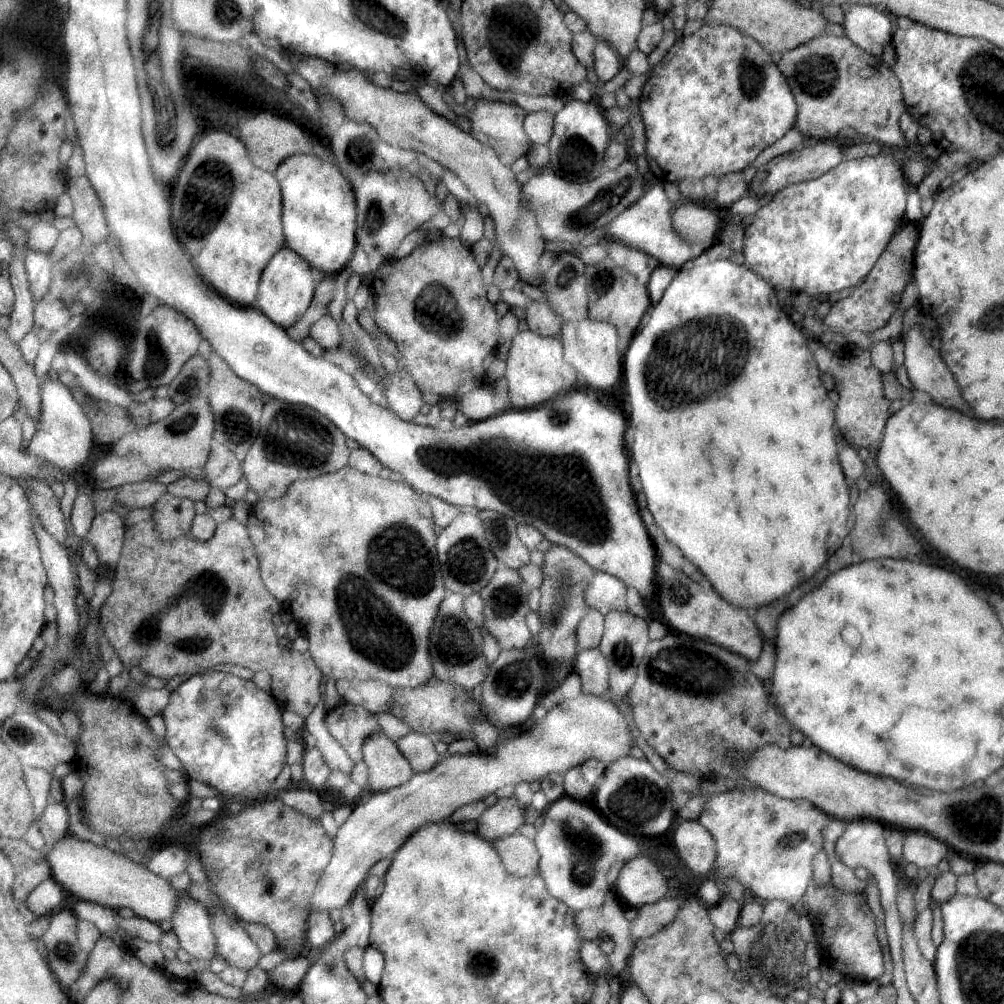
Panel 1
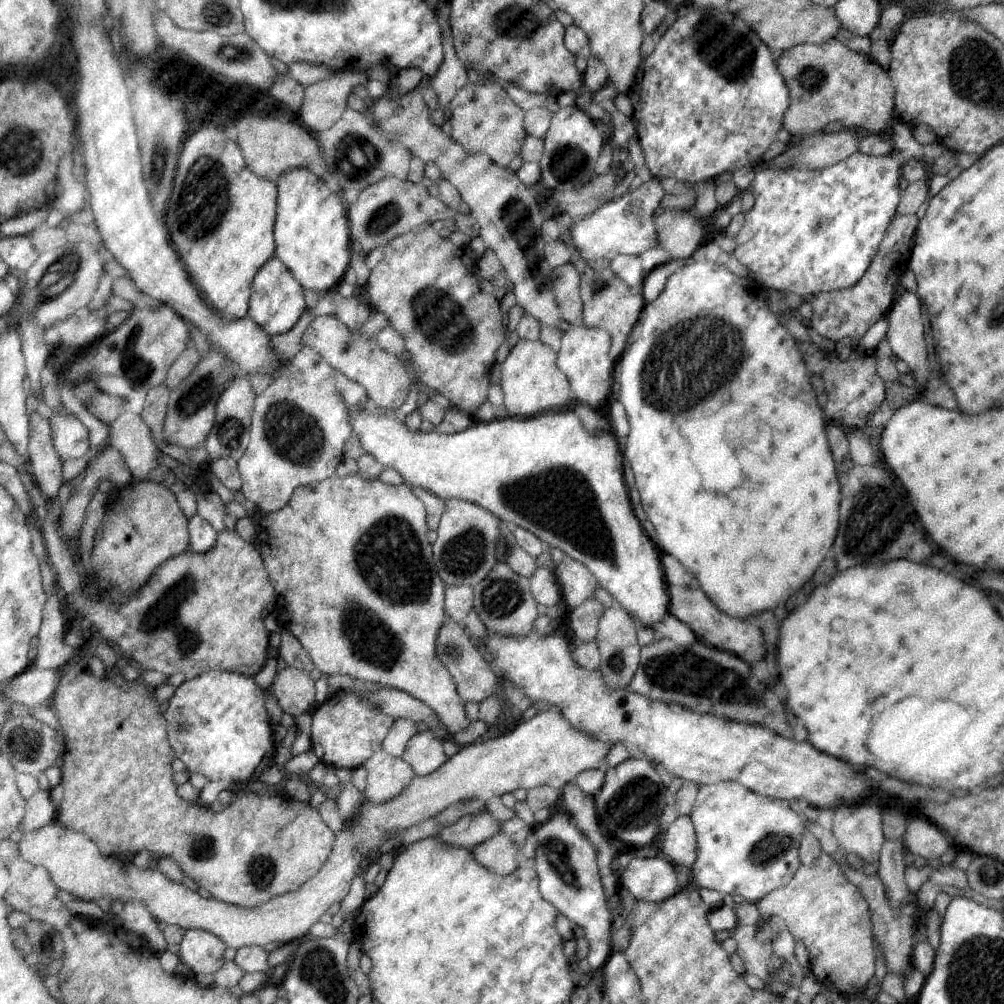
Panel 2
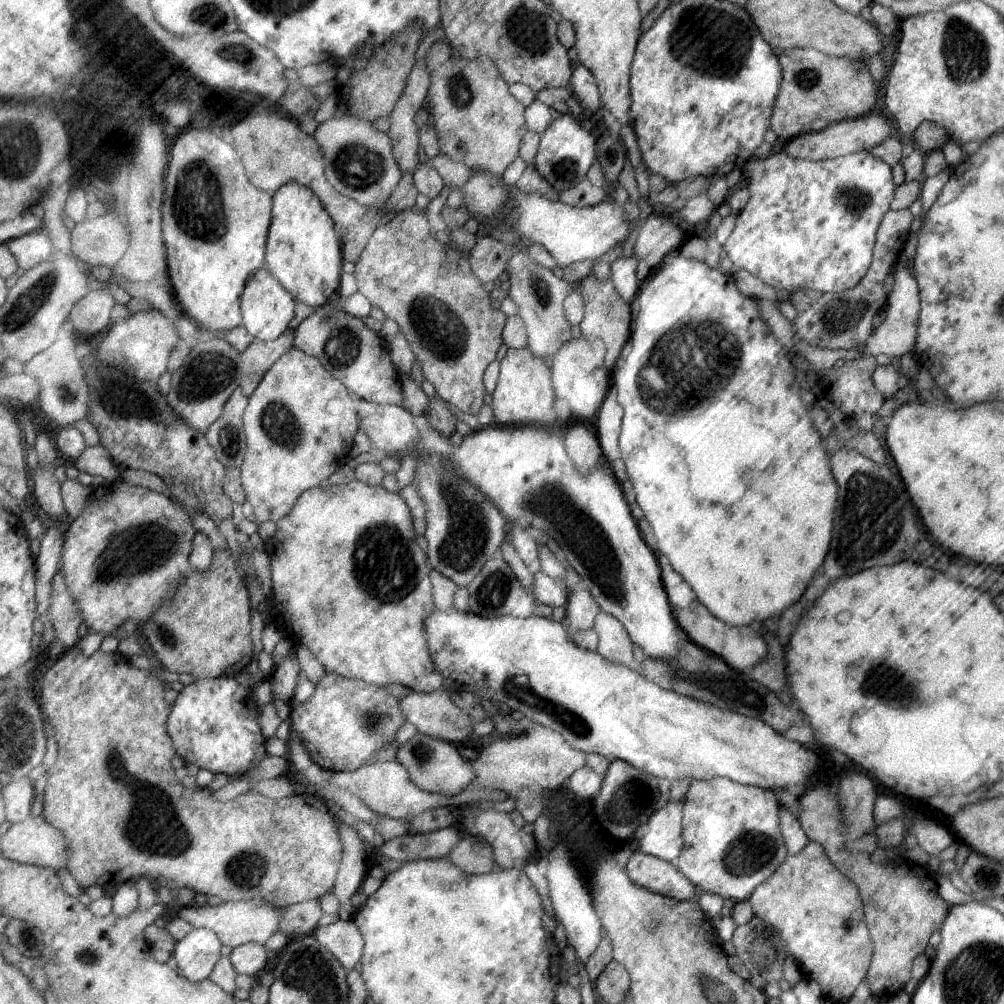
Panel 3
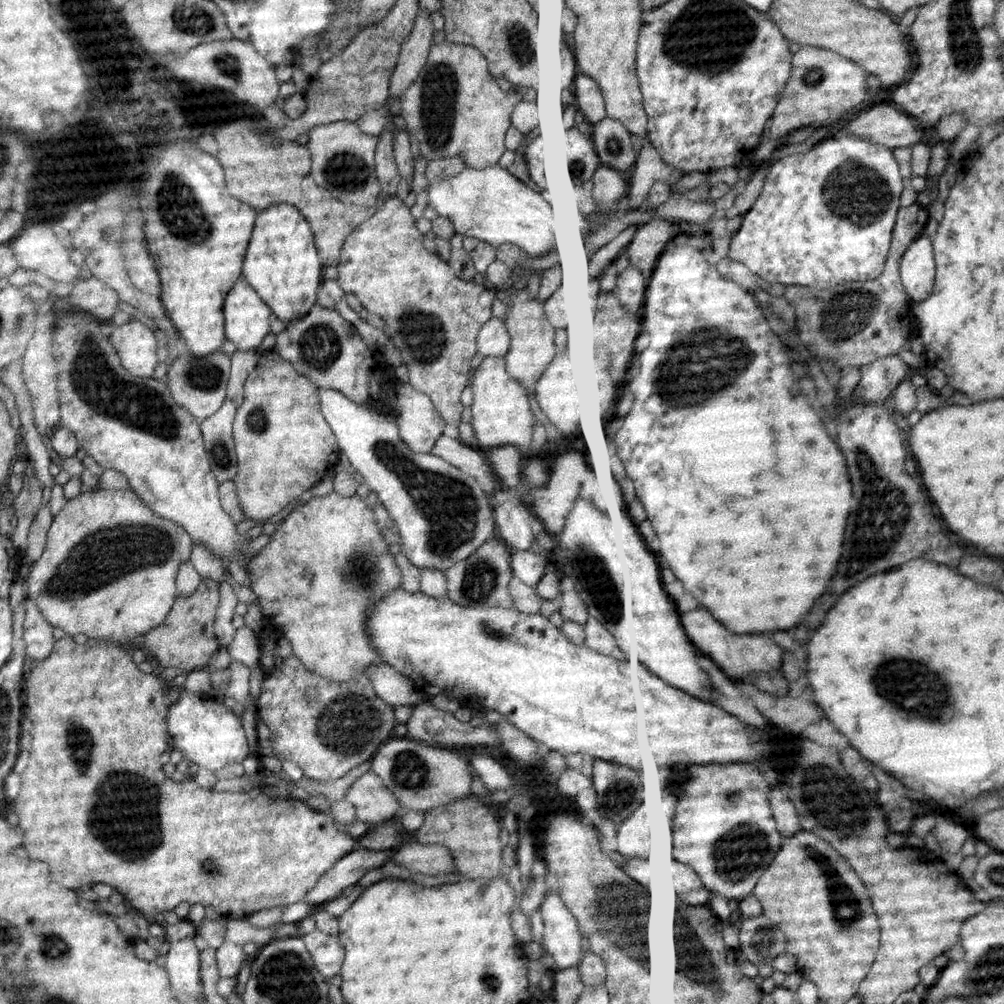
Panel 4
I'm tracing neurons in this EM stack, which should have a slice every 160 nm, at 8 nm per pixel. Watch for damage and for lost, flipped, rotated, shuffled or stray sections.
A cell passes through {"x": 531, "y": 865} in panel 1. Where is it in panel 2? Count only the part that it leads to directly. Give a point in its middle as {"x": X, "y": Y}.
{"x": 498, "y": 854}

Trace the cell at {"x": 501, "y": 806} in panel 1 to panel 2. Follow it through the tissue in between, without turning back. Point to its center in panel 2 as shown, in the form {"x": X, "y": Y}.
{"x": 476, "y": 829}

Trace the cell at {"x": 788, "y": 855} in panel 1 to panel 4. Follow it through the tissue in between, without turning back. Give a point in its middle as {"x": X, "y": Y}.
{"x": 724, "y": 830}

